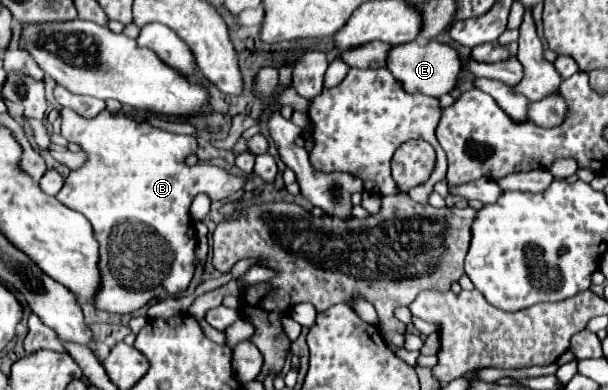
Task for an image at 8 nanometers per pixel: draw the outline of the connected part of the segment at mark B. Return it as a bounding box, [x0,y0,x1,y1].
[57,108,245,312]

